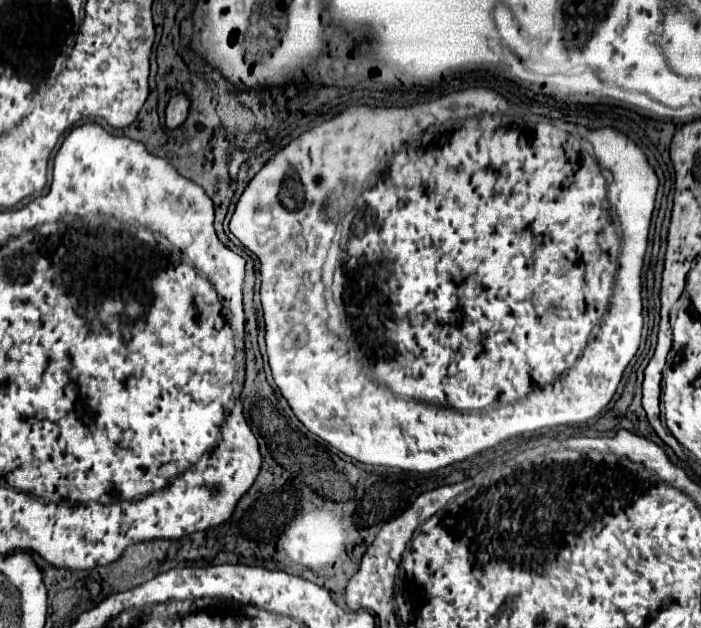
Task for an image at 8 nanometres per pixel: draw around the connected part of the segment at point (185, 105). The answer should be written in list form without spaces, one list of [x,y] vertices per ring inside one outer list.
[[[176,94],[174,98],[170,98],[168,106],[166,106],[166,126],[168,128],[176,128],[180,126],[190,110],[190,98],[188,94]]]

